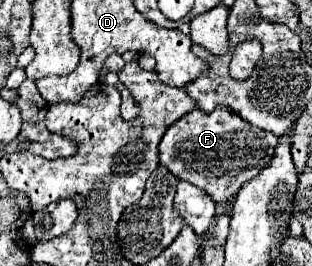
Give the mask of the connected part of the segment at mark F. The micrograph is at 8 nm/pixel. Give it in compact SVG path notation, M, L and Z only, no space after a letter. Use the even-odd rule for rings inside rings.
M217 106L211 114L193 110L177 120L159 142L159 162L179 180L205 190L213 202L231 202L239 188L255 178L275 156L279 136L251 126L225 106Z

